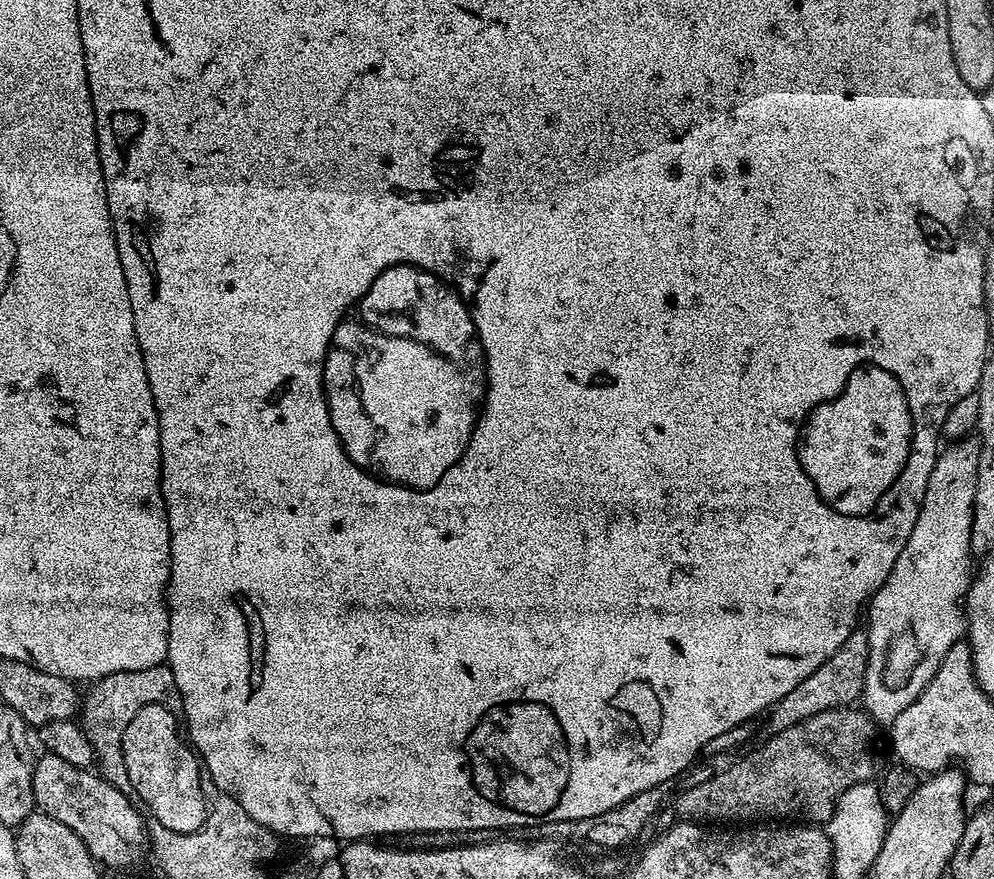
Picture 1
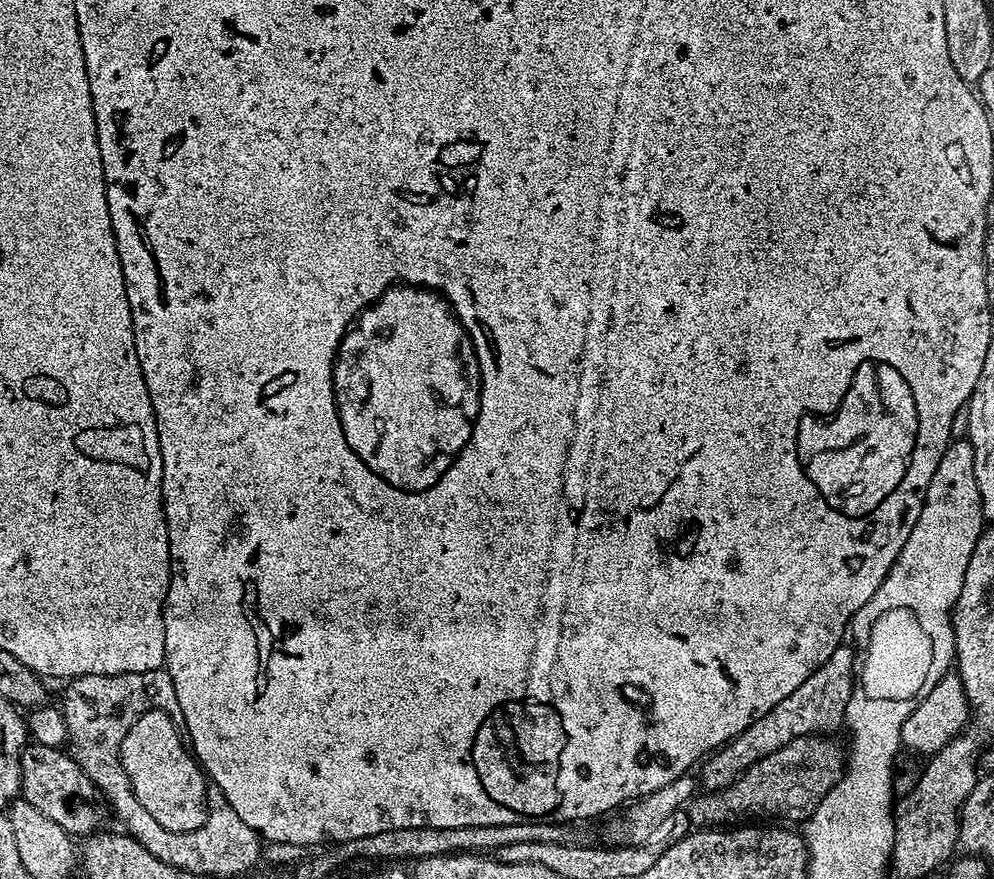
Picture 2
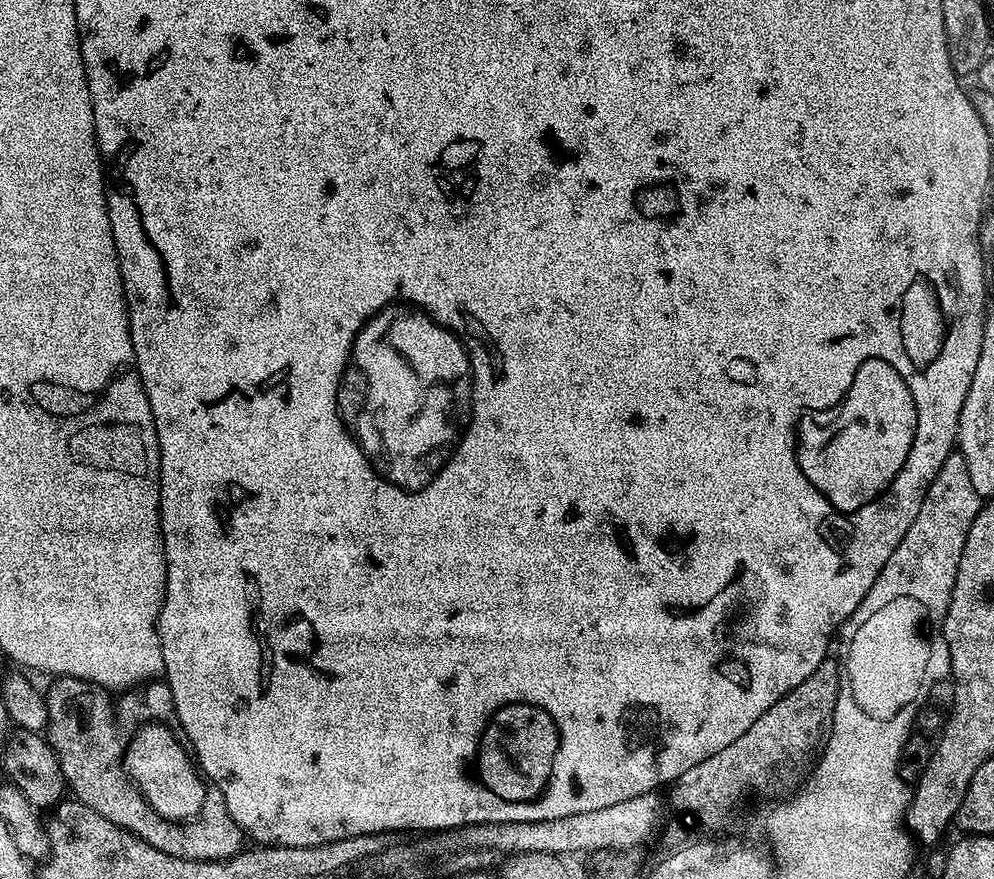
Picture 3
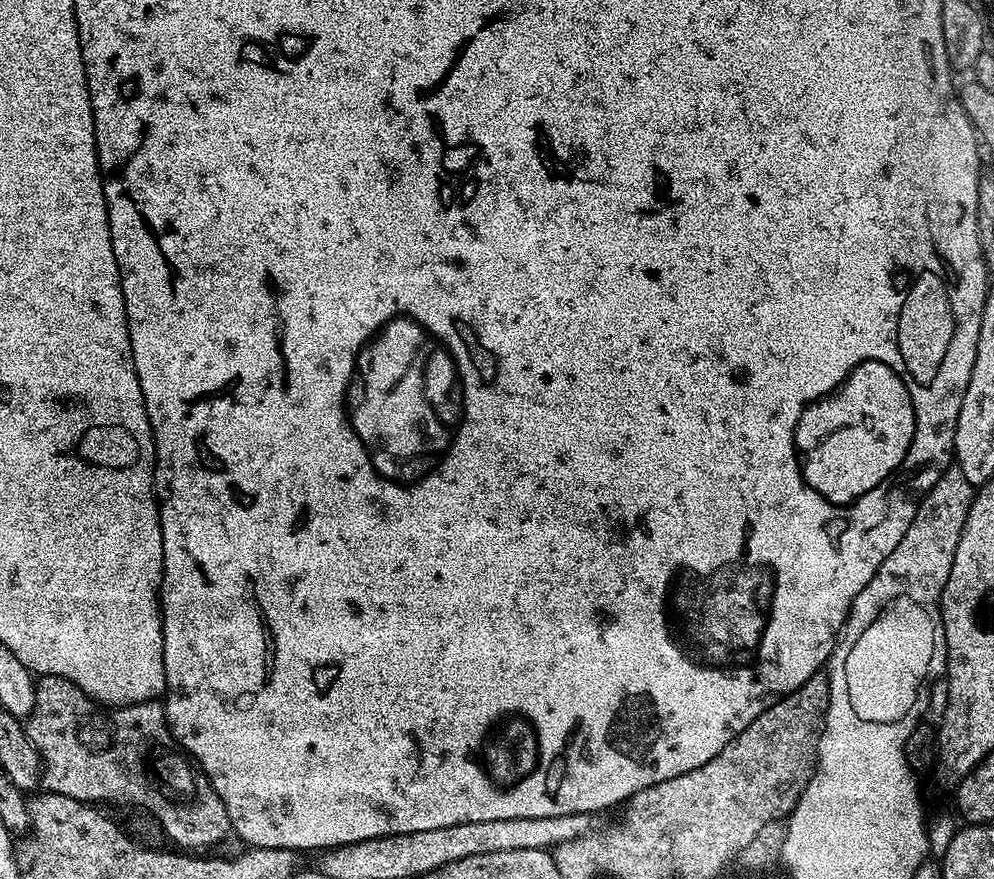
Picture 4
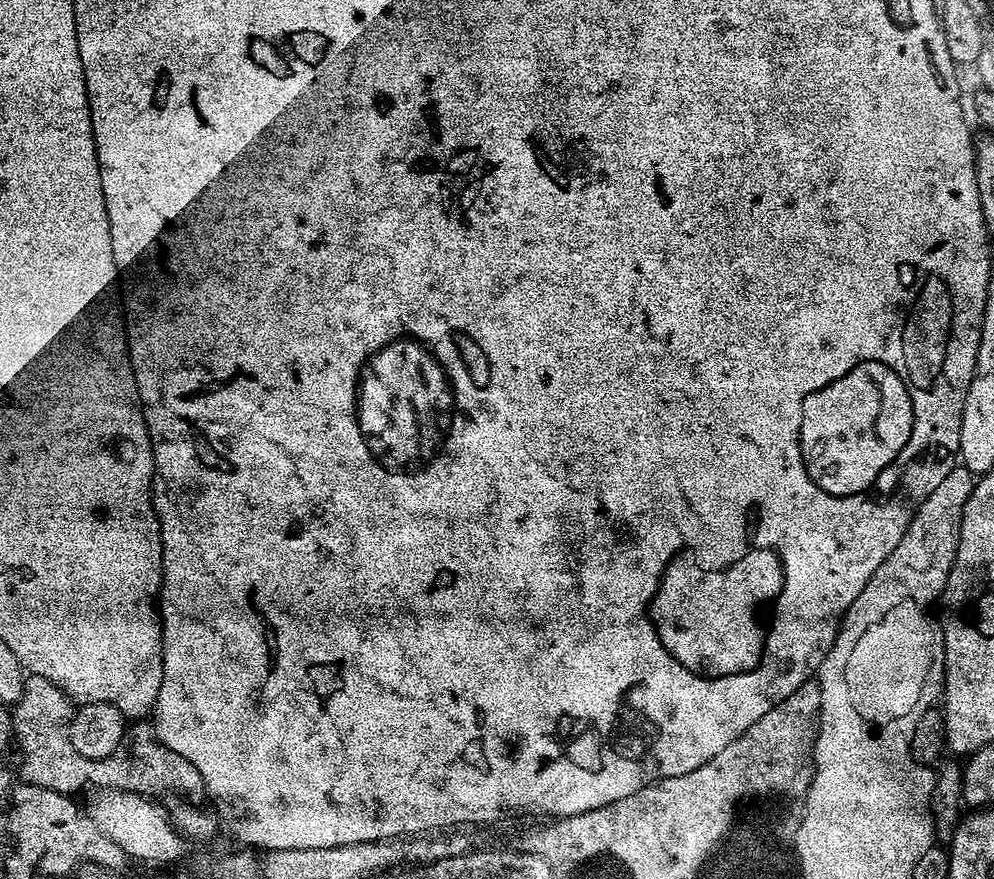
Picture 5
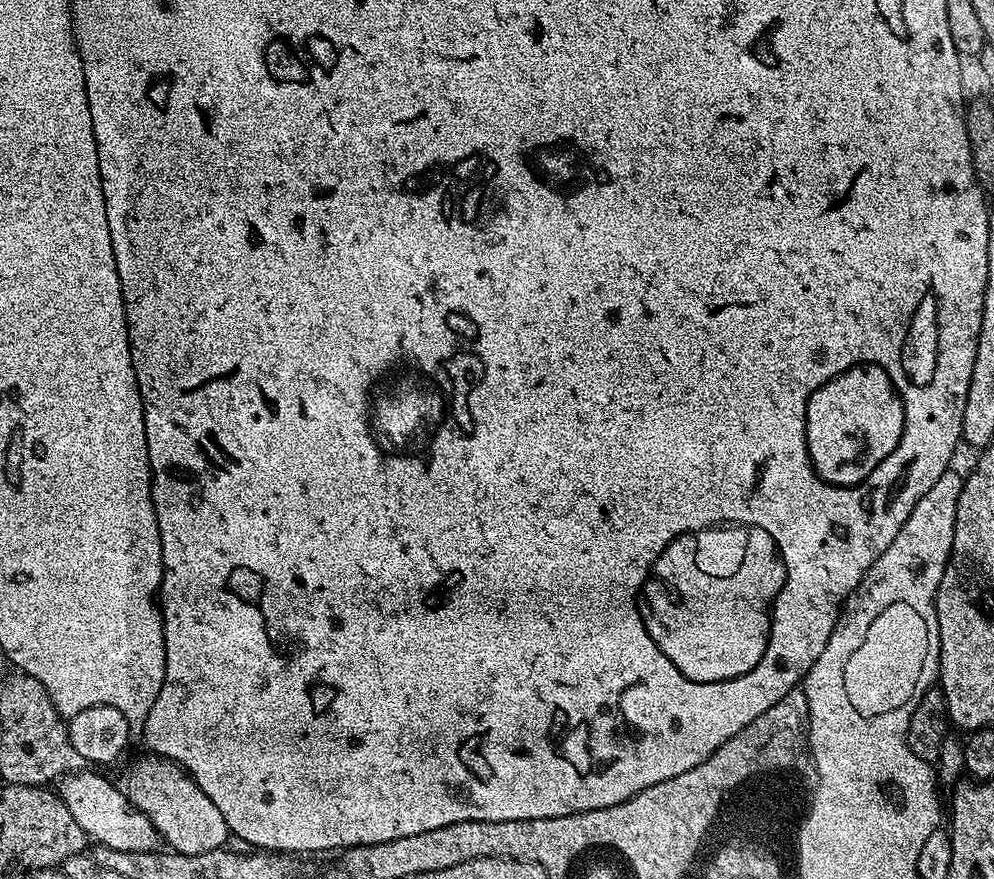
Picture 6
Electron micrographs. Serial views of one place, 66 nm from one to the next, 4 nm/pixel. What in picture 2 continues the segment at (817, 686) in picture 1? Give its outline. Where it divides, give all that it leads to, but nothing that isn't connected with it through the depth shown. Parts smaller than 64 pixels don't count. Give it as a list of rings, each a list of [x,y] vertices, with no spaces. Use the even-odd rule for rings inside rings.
[[[841,646],[798,686],[798,690],[793,690],[791,694],[786,694],[778,706],[774,706],[762,718],[758,718],[742,734],[738,734],[728,741],[723,748],[719,749],[705,763],[704,778],[702,784],[705,789],[719,790],[725,788],[727,784],[735,782],[739,776],[746,771],[754,762],[766,758],[766,754],[772,754],[799,736],[810,736],[813,734],[829,734],[836,727],[844,724],[844,714],[850,698],[854,695],[854,673],[858,668],[858,656],[851,652],[847,646]]]

